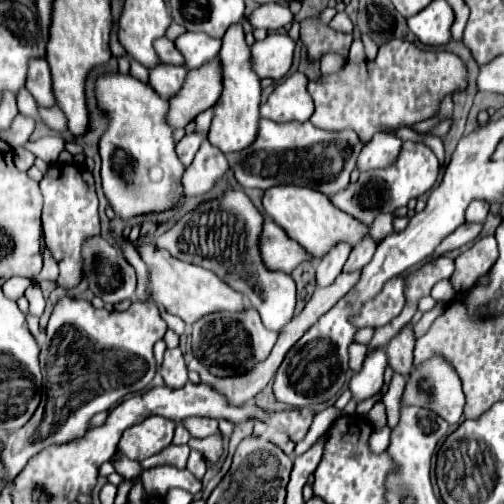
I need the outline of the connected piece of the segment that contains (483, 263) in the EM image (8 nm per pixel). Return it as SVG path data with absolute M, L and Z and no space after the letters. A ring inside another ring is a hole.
M484 236L476 240L468 250L464 250L454 260L454 274L450 276L450 284L454 292L466 291L476 282L480 276L488 272L488 268L496 262L498 248L496 248L495 236Z

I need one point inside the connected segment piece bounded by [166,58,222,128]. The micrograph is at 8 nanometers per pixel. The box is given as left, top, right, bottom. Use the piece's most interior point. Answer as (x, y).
(202, 88)

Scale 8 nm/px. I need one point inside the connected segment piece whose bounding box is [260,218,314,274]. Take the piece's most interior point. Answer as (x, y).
(279, 252)

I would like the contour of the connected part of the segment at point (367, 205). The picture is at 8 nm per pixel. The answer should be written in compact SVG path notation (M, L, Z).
M404 142L396 164L382 170L362 172L358 182L350 184L346 190L338 192L338 196L332 198L332 204L368 226L378 216L378 212L392 212L400 206L406 206L410 198L418 198L420 194L430 190L436 178L438 178L438 158L434 156L434 152L424 144Z

